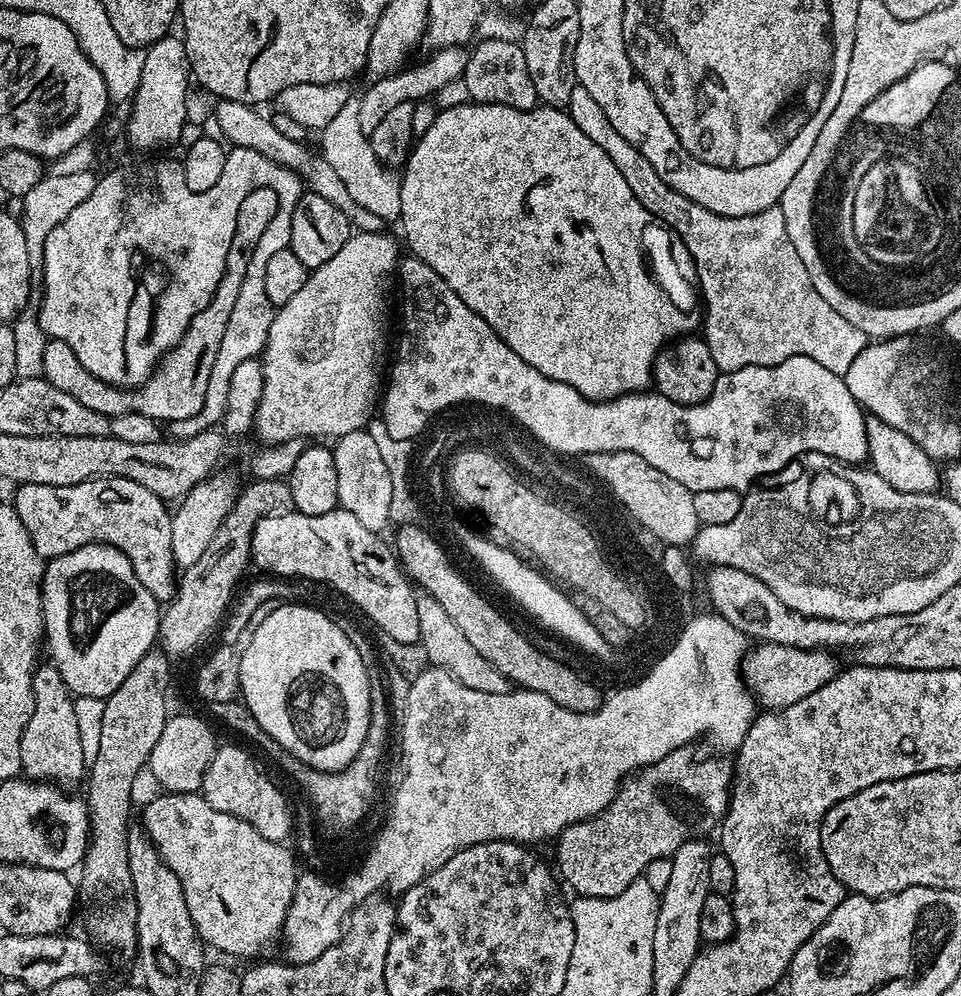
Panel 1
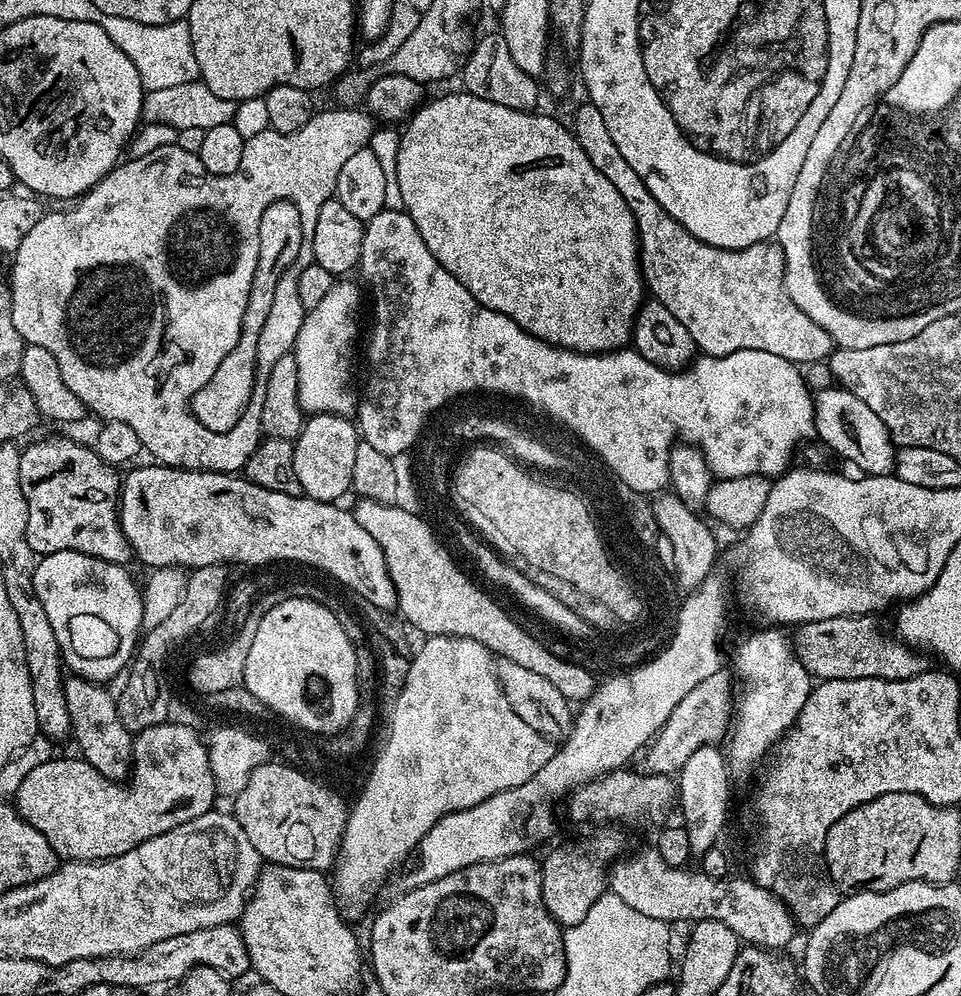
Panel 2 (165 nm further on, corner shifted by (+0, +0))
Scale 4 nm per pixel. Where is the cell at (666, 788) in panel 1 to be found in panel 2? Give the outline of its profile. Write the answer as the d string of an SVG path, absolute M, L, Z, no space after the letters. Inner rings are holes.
M600 826L597 828L600 829L592 836L592 852L588 848L556 848L548 857L543 857L542 902L546 902L546 910L560 923L561 929L567 930L578 926L578 922L582 922L582 918L586 918L590 906L594 906L594 902L598 902L598 898L605 895L606 869L609 867L610 862L615 861L625 851L625 849L623 850L624 836L616 829L619 827Z

